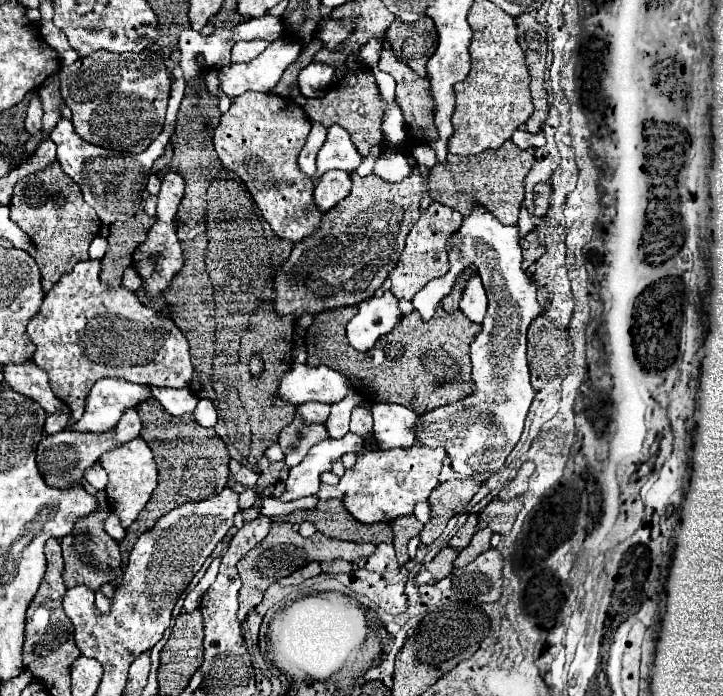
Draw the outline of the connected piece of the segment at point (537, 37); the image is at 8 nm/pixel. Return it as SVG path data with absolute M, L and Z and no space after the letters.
M522 14L516 18L518 26L518 42L526 54L526 64L532 76L530 90L534 102L534 114L526 122L530 134L538 134L548 118L548 92L544 88L544 72L546 72L546 26L542 26L534 16Z

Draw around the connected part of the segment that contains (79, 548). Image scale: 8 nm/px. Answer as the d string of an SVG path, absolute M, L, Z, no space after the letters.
M98 506L98 512L80 518L74 524L74 530L62 538L62 554L64 554L64 584L68 588L84 584L92 590L98 590L102 584L116 580L122 574L122 558L120 548L114 538L110 538L104 530L106 514L110 514L110 508Z

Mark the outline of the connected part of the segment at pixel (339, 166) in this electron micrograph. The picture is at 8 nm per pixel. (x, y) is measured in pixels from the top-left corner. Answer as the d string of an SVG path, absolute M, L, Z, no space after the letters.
M340 126L328 128L328 138L316 158L318 174L324 174L328 170L352 172L360 166L360 160L362 160L362 156L354 148L350 134Z

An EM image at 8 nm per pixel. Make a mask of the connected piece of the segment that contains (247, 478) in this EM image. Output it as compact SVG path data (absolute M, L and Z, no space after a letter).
M240 468L240 472L234 474L236 482L244 484L244 486L254 486L258 482L258 474L254 474L252 470L246 470L246 468Z

